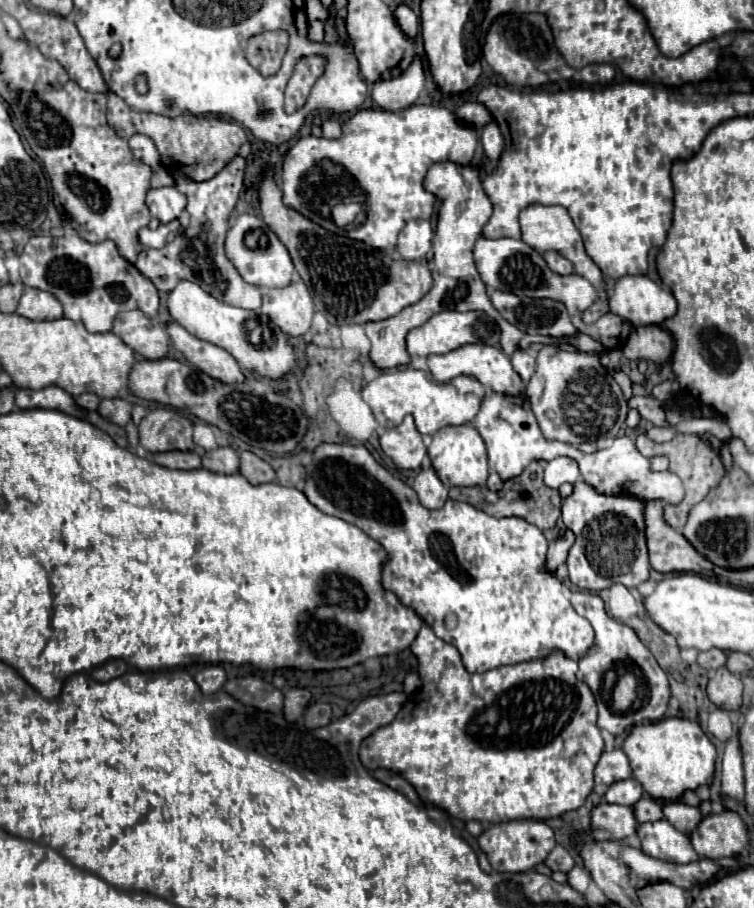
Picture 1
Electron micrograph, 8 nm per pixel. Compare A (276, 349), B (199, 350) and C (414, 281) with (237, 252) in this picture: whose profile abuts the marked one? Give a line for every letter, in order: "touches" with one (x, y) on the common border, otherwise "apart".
A: apart
B: apart
C: touches (281, 242)

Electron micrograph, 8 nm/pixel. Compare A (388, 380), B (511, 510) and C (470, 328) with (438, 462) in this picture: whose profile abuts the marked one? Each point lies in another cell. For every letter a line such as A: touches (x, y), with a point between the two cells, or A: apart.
A: touches (451, 425)
B: touches (467, 486)
C: apart

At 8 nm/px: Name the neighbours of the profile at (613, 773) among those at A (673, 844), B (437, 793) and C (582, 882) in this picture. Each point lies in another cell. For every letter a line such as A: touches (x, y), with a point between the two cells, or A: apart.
A: apart
B: touches (595, 766)
C: apart

